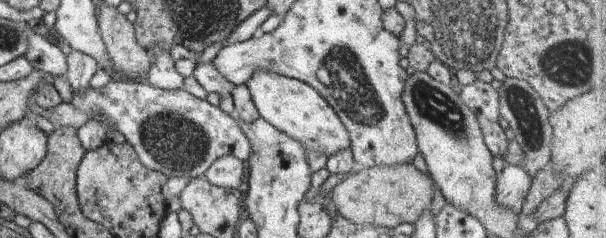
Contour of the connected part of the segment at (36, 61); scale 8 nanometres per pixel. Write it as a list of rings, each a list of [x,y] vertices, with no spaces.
[[[32,25],[27,30],[29,34],[29,46],[26,50],[26,58],[31,66],[54,78],[65,78],[67,74],[67,57],[60,49],[56,40],[48,40],[39,36]]]

